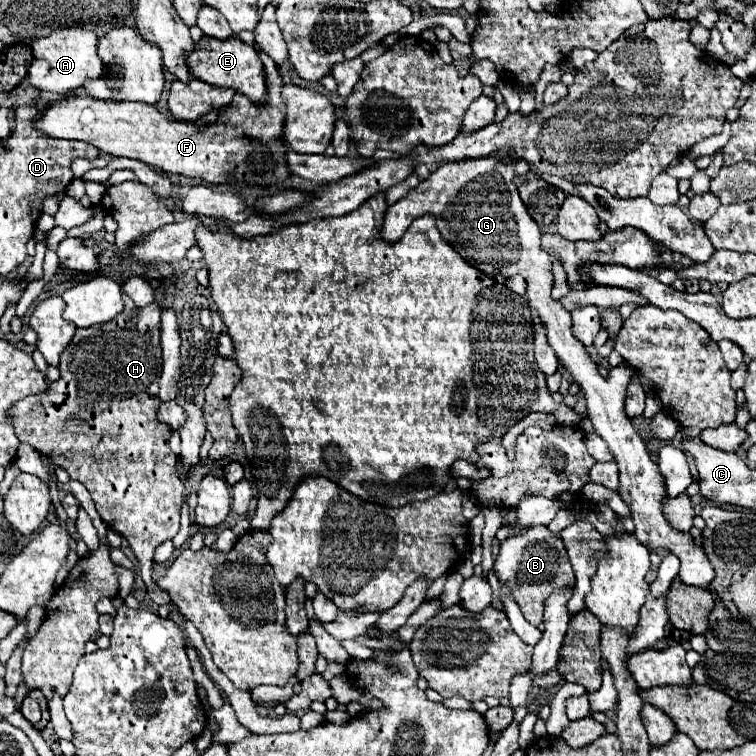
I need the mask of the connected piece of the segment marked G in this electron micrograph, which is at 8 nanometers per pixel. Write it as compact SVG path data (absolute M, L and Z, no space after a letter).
M493 155L483 157L483 159L473 159L473 161L451 161L441 165L441 169L435 169L425 181L421 181L415 189L411 189L405 197L401 197L397 203L389 205L385 211L385 219L381 225L381 237L389 243L395 243L403 237L403 233L407 231L407 227L411 225L411 221L415 221L417 217L423 215L433 215L437 229L443 237L443 241L447 241L471 267L479 269L481 273L489 275L489 277L515 277L521 275L527 279L527 301L529 307L533 311L537 311L539 319L543 321L545 329L547 329L547 339L549 345L553 347L553 351L557 353L557 357L563 361L565 369L569 371L569 375L575 379L575 383L581 387L585 401L587 401L587 415L595 425L595 433L607 441L609 449L615 455L615 463L619 465L619 479L621 479L621 487L619 487L619 495L621 499L631 507L631 519L635 523L635 537L649 549L667 549L673 555L679 557L681 561L681 571L679 577L685 585L695 585L695 587L705 587L709 589L709 583L715 577L713 565L707 559L707 553L703 551L701 545L695 543L695 539L691 537L691 533L683 533L677 531L675 527L671 527L663 515L663 501L667 499L667 491L665 491L665 479L659 471L659 465L651 459L641 435L637 433L637 429L631 425L629 417L625 417L625 393L627 393L627 385L631 381L633 369L629 369L629 365L621 365L611 369L611 375L605 379L599 375L595 363L591 361L587 349L573 337L571 333L571 315L569 311L563 309L563 305L559 301L551 299L551 287L553 287L553 275L549 273L551 269L551 259L549 253L545 253L541 249L541 229L539 225L529 217L515 185L513 185L513 171L515 171L515 163L503 163L503 161L495 161Z

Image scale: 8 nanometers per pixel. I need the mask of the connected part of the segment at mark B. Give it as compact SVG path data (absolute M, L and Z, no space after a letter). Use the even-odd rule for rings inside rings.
M545 525L531 527L523 535L501 541L499 555L493 563L493 573L499 581L507 583L523 617L531 625L543 623L543 605L555 589L571 587L575 583L575 573L571 569L563 541L555 533L551 533ZM531 543L539 543L539 545L531 545Z

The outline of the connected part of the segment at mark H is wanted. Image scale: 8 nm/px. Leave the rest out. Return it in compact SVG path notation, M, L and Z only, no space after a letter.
M129 297L125 299L125 311L121 315L117 315L113 321L107 321L105 325L95 325L95 327L89 327L89 329L77 329L73 341L69 343L69 349L65 349L65 353L61 355L61 365L59 365L59 371L61 371L61 379L51 383L49 389L45 393L39 393L35 397L25 397L19 401L19 405L13 405L7 415L13 417L13 427L15 427L15 435L21 443L29 443L35 451L39 451L41 455L45 455L53 467L61 467L69 473L71 479L77 479L81 481L87 491L91 493L93 501L95 501L95 509L99 513L99 517L103 519L103 523L121 533L123 539L127 539L129 547L133 549L137 561L139 561L139 573L143 577L143 583L147 587L147 593L151 595L151 599L157 603L157 605L167 605L169 597L161 597L161 595L167 595L159 589L159 585L153 581L151 577L151 565L153 565L153 553L155 549L167 541L167 539L173 539L179 531L179 511L181 511L181 505L183 505L183 483L177 475L177 455L169 449L169 437L171 437L171 429L161 423L157 419L157 409L159 409L159 401L157 401L157 381L161 377L161 343L159 343L159 325L161 325L161 309L157 309L157 305L147 305L145 309L141 309L141 313L137 313L137 309L133 309L133 301L129 301Z

